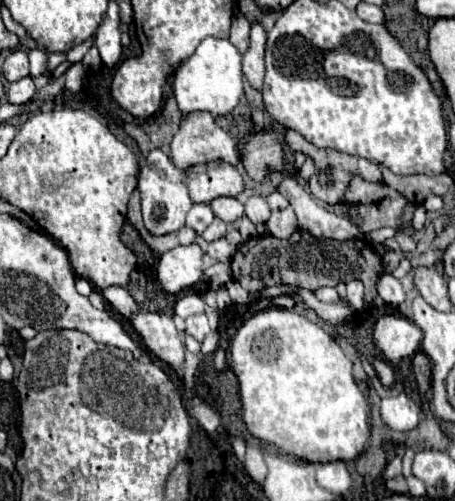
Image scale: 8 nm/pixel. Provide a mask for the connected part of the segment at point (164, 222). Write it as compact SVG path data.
M156 148L146 156L146 162L138 176L138 190L142 198L140 204L142 204L144 226L152 236L166 236L184 228L186 214L192 208L192 200L188 196L188 186L186 186L186 174L178 170L162 150Z

